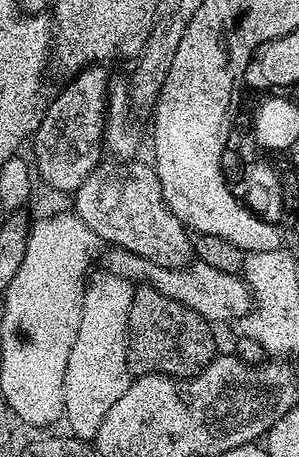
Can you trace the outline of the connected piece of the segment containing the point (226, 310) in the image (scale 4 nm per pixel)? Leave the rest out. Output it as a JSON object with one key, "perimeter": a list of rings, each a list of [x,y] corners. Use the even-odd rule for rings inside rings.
{"perimeter":[[[110,246],[104,255],[104,266],[114,275],[119,275],[134,285],[146,283],[159,289],[163,297],[171,297],[171,301],[179,301],[179,305],[187,305],[187,309],[199,313],[199,317],[203,317],[211,325],[229,322],[232,324],[253,310],[253,295],[241,275],[222,273],[220,269],[200,261],[190,262],[184,267],[155,265],[122,247]]]}

